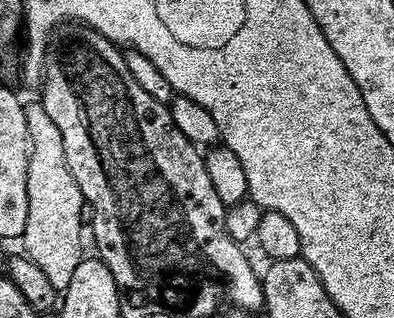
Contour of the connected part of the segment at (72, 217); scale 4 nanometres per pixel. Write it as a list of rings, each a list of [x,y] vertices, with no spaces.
[[[39,102],[29,103],[25,107],[26,134],[28,135],[28,169],[26,170],[26,198],[30,198],[30,214],[26,214],[26,230],[22,237],[23,255],[28,256],[46,273],[46,279],[58,290],[70,286],[70,278],[74,270],[78,270],[78,262],[82,258],[80,252],[80,219],[85,219],[86,205],[82,190],[78,190],[78,182],[74,182],[74,174],[70,174],[70,166],[66,166],[66,146],[62,146],[62,134],[50,114],[46,114],[44,105]]]

